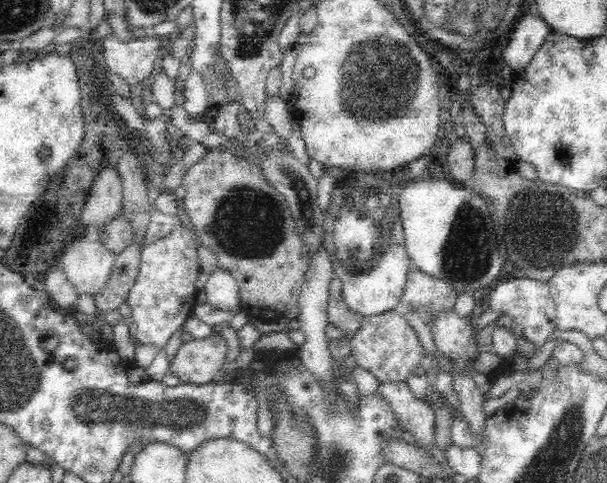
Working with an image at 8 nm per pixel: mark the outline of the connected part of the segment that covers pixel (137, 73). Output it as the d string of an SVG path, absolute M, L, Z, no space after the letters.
M110 34L102 38L104 56L100 60L104 60L114 74L124 78L130 88L136 88L148 80L154 68L158 68L166 42L164 38L152 36L140 42L122 44L116 34Z

